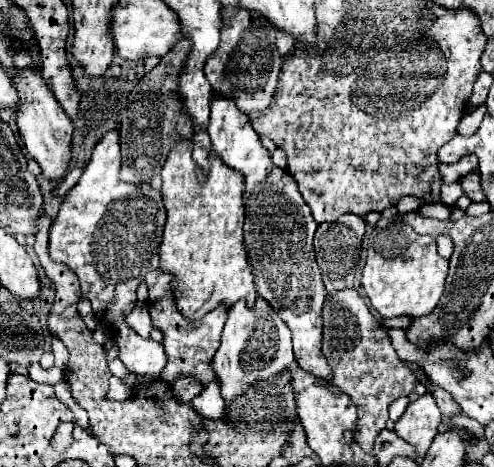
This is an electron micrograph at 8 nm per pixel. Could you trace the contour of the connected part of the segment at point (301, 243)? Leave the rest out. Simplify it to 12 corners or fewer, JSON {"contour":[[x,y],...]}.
{"contour":[[213,98],[213,152],[245,178],[257,294],[329,380],[317,222],[235,102]]}

